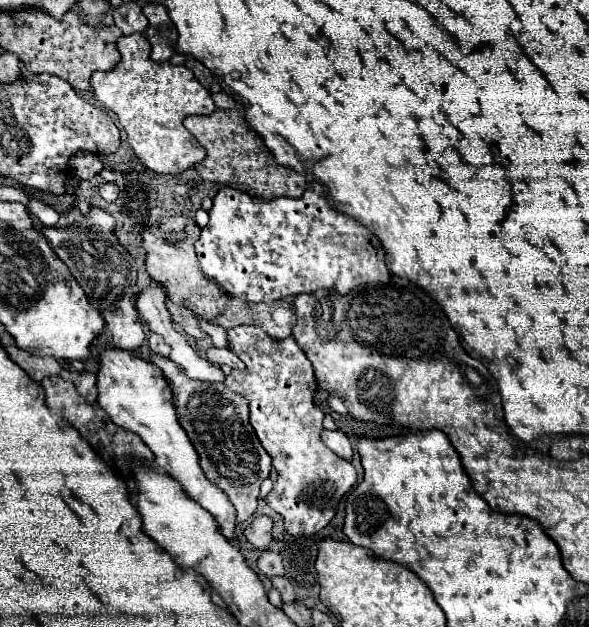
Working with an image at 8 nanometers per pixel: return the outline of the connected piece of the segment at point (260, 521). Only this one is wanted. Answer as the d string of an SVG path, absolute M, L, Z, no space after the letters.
M258 515L258 517L254 517L254 519L250 521L250 525L244 529L244 535L246 535L246 539L248 539L254 547L266 549L268 543L270 543L270 539L272 539L270 531L272 531L272 519L270 519L268 515Z

